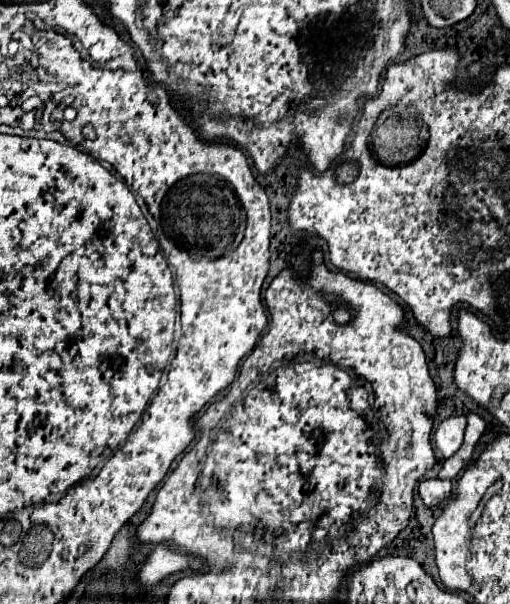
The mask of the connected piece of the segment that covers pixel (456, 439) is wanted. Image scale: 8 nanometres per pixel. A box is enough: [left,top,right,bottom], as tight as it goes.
[435,415,467,457]

